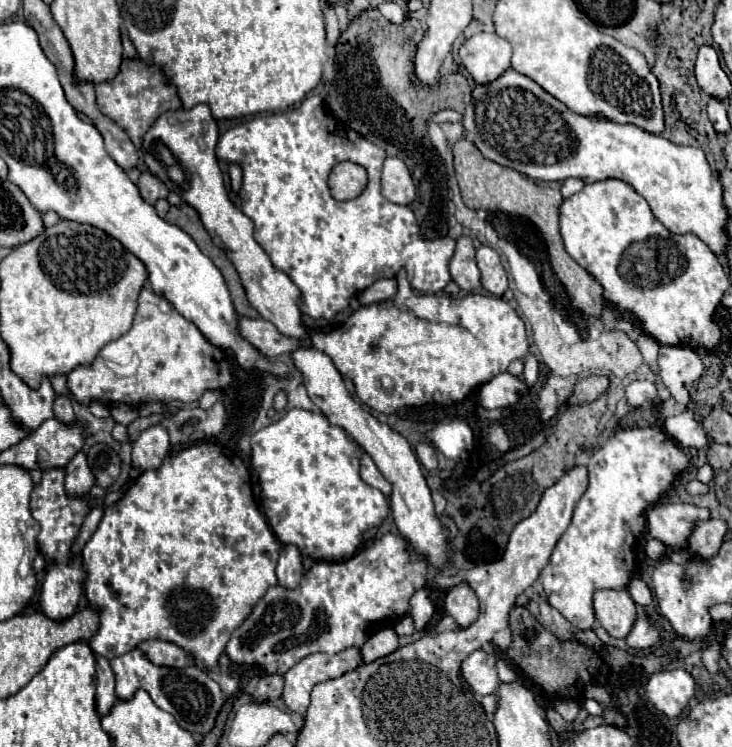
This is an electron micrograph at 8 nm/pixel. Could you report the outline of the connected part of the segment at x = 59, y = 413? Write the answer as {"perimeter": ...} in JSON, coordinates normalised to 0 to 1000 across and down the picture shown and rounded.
{"perimeter":[[[78,529],[75,539],[72,539],[72,550],[75,550],[75,558],[83,561],[86,566],[94,566],[94,564],[102,561],[100,545],[97,545],[97,534],[92,529]]]}

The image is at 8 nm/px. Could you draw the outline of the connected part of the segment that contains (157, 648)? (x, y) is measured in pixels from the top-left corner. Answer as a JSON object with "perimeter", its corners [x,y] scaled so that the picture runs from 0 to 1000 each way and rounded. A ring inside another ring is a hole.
{"perimeter":[[[204,855],[204,858],[190,861],[190,869],[198,871],[198,877],[214,890],[225,890],[225,893],[261,893],[261,890],[266,890],[264,880],[250,866],[231,861],[231,858]]]}

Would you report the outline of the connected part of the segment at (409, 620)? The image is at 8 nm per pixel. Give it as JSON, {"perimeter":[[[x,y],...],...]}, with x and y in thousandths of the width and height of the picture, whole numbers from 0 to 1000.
{"perimeter":[[[551,823],[548,829],[542,829],[542,831],[540,831],[540,845],[542,845],[545,853],[561,850],[561,847],[567,845],[567,839],[564,839],[564,826],[561,826],[561,823]]]}

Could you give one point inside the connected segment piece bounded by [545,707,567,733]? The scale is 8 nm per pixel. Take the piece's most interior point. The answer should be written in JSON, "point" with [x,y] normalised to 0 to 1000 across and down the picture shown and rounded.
{"point":[758,964]}

